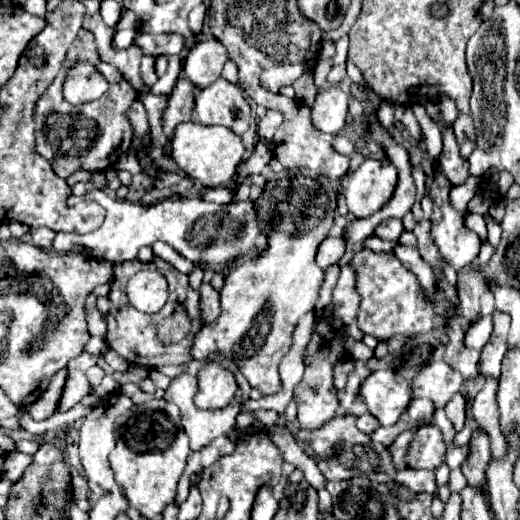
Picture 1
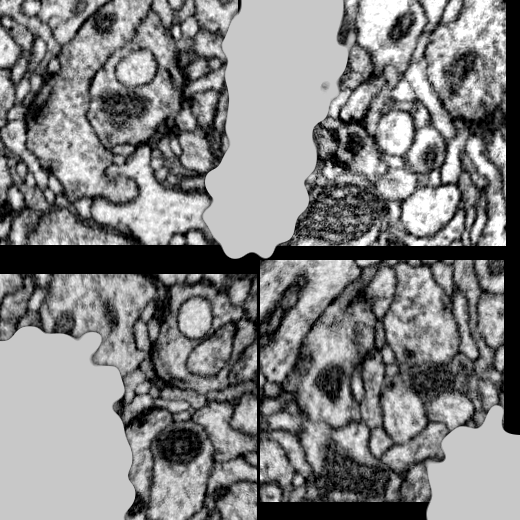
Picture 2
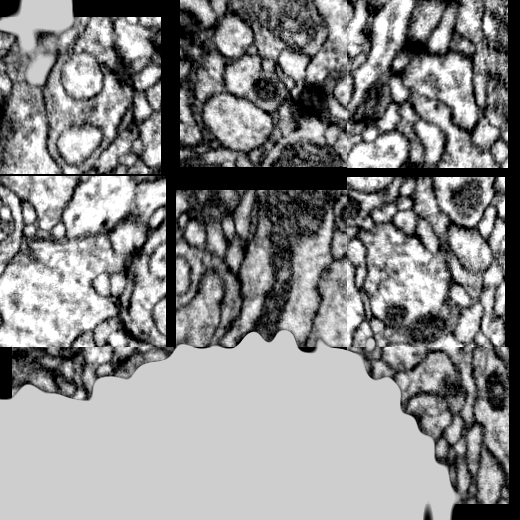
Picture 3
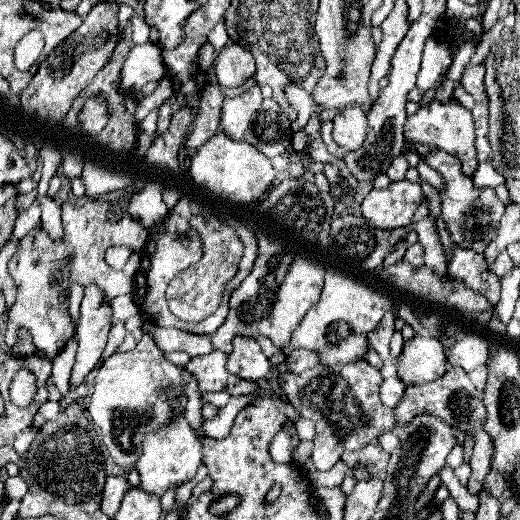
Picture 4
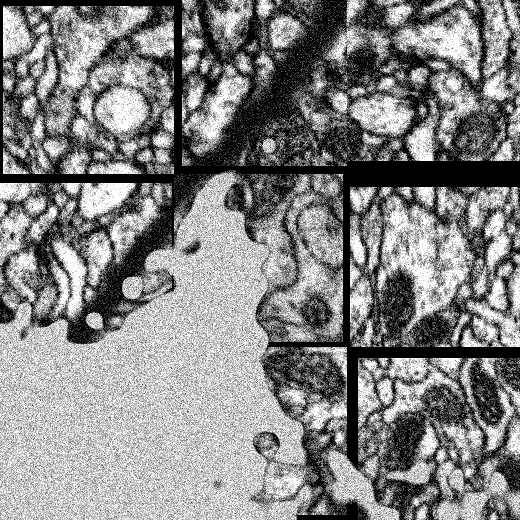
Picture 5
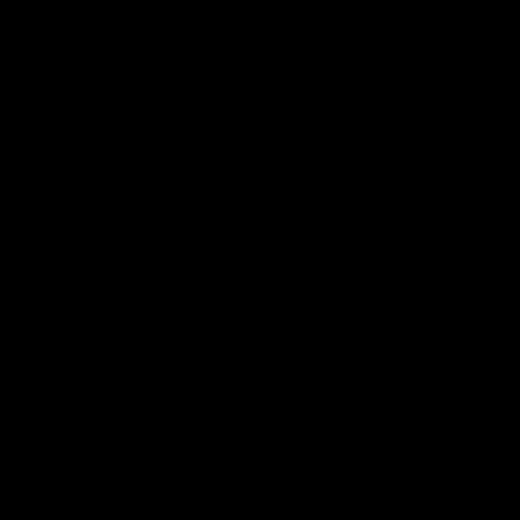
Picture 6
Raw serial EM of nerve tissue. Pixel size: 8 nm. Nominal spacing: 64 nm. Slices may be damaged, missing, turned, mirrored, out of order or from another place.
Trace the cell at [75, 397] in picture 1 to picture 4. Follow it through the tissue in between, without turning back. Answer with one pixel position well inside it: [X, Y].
[124, 307]

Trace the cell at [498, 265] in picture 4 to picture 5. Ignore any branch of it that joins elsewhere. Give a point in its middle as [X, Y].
[495, 224]

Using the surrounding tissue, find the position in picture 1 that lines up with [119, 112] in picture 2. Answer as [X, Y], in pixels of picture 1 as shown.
[71, 142]

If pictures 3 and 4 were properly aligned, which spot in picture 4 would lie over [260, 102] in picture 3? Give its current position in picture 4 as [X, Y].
[254, 140]

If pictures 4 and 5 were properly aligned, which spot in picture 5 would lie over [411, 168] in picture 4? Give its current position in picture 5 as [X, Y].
[403, 80]

